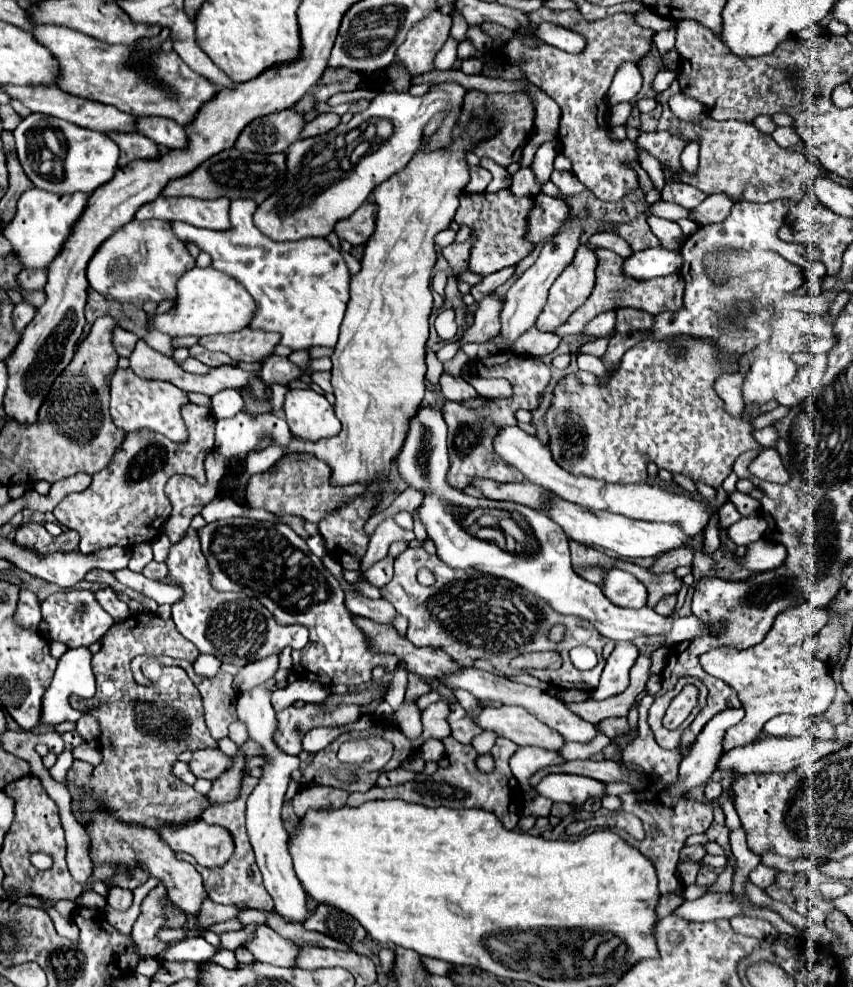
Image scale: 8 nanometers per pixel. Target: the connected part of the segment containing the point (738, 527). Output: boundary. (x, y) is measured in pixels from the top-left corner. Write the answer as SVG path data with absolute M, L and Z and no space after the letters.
M745 516L741 518L739 522L735 522L731 528L729 528L729 538L737 544L737 546L747 546L755 540L753 534L757 534L757 540L763 538L767 530L767 522L759 516Z

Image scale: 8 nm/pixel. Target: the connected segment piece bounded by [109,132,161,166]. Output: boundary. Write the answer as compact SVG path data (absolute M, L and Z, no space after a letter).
M109 134L119 146L119 166L127 166L133 160L155 160L161 156L155 144L143 134Z

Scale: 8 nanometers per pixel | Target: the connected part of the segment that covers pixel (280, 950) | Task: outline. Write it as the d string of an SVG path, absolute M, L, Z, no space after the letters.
M259 926L255 930L255 940L249 944L249 952L259 960L259 962L267 962L273 966L285 966L285 968L295 968L297 966L297 958L301 952L301 946L281 938L275 930L271 930L269 926Z

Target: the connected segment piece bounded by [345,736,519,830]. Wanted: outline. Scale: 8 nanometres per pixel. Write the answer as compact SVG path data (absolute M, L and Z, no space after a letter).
M453 736L445 738L445 746L447 746L449 762L451 762L449 768L439 768L433 776L417 774L415 780L405 782L401 786L391 786L391 788L373 786L365 794L355 792L355 794L351 794L347 798L345 806L361 806L363 802L369 802L369 800L399 798L399 800L429 806L429 808L437 808L437 806L445 806L445 808L481 808L481 810L493 812L507 830L513 830L517 826L517 822L519 822L519 812L517 812L517 802L513 800L513 790L511 790L511 788L517 788L517 780L511 774L509 758L517 752L519 746L509 742L507 738L497 738L495 746L491 748L491 756L495 760L495 770L491 774L483 774L475 766L475 760L479 758L479 754L473 750L473 746L459 744Z

